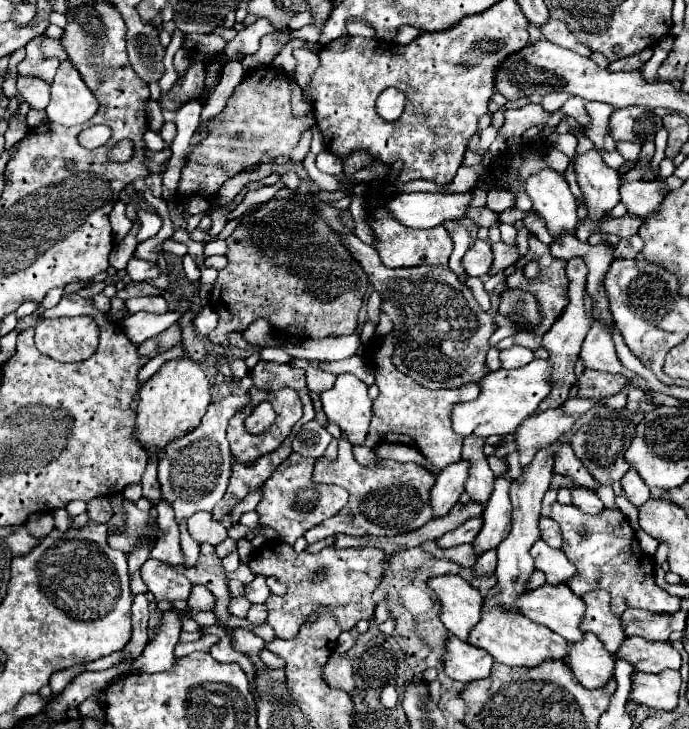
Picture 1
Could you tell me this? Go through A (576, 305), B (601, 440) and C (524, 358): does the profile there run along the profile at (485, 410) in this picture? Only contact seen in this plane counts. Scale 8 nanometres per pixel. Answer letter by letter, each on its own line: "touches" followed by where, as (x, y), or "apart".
A: touches (550, 383)
B: apart
C: touches (517, 367)

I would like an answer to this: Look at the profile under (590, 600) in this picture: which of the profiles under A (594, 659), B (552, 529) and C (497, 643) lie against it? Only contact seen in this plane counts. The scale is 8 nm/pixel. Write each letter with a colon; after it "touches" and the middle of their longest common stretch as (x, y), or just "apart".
A: touches (600, 641)
B: apart
C: apart

